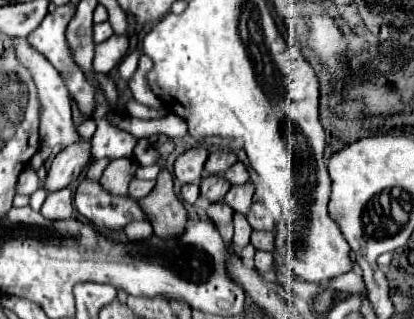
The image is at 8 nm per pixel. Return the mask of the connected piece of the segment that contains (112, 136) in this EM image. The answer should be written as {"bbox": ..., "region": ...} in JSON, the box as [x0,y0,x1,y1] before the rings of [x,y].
{"bbox":[90,89,136,161],"region":[[[96,89],[96,111],[94,112],[94,121],[97,129],[94,137],[90,139],[92,145],[92,157],[98,161],[102,157],[110,157],[110,159],[118,159],[118,157],[132,157],[136,139],[132,135],[128,135],[126,131],[120,131],[112,124],[104,119],[108,112],[106,100],[102,91]]]}

